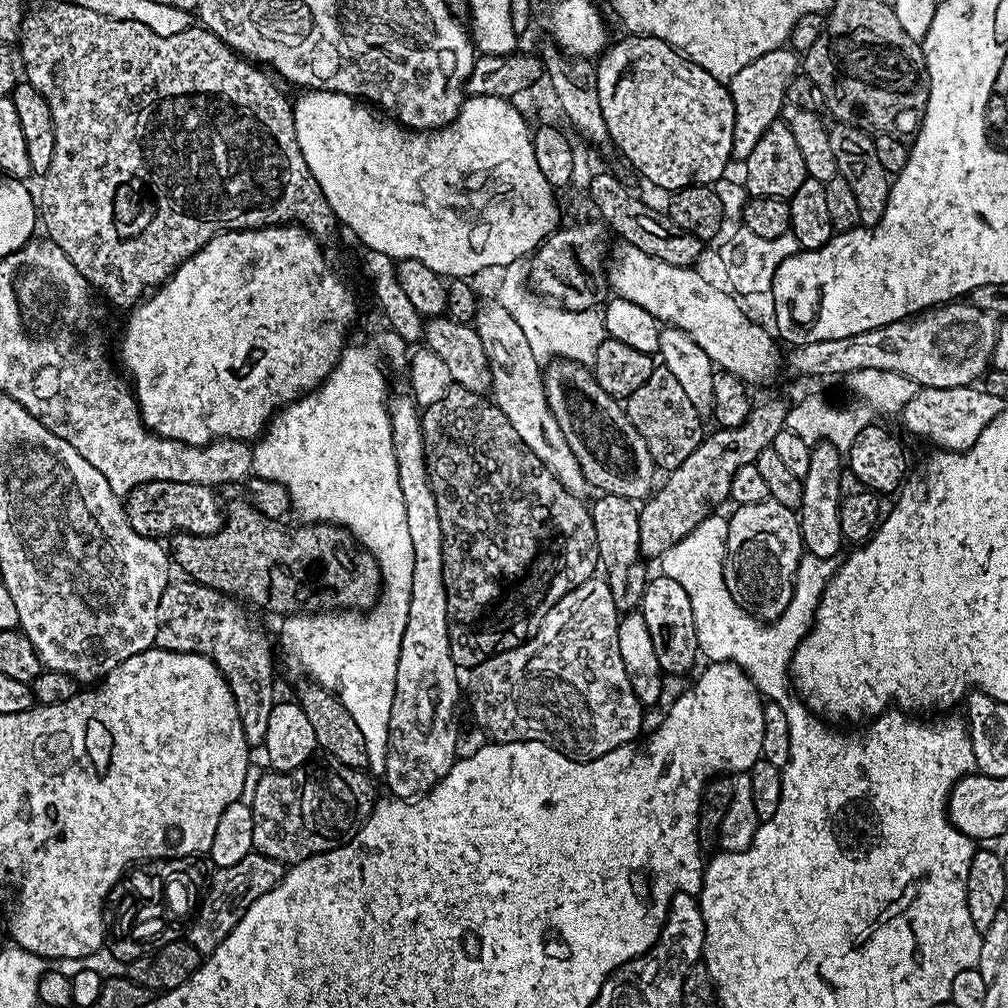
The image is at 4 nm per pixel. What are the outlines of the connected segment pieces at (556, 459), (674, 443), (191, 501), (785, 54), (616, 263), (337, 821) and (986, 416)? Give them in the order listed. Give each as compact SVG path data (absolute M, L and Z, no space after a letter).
M484 302L476 311L474 327L478 338L482 338L482 346L486 350L490 366L491 399L502 410L502 414L510 418L510 426L514 426L518 438L522 438L522 442L530 446L536 457L559 478L562 486L566 486L568 492L583 497L584 488L589 487L588 479L582 474L582 466L578 466L578 458L574 458L574 450L570 450L570 442L566 442L566 434L562 434L562 426L558 426L558 418L554 418L550 410L544 389L541 357L530 350L530 342L526 342L522 326L518 326L510 310L506 310L498 302Z
M663 366L653 367L650 378L646 378L646 382L642 382L642 386L628 396L626 411L638 434L642 434L652 460L660 470L682 466L682 462L694 454L706 435L706 428L700 425L703 424L702 418L694 410L694 402L686 398L678 378L674 378L674 374Z
M146 482L130 490L124 500L124 512L130 526L143 536L168 538L174 532L189 532L195 536L209 536L224 525L225 509L216 497L217 489L207 484L190 482Z
M791 47L775 48L770 54L762 54L750 66L742 66L738 74L730 81L730 91L734 102L734 146L732 147L732 160L743 162L748 159L750 150L758 146L758 138L766 134L766 130L772 124L781 119L788 84L798 75L802 60Z
M617 243L610 256L608 283L616 296L626 298L650 310L650 314L661 325L671 326L690 334L702 350L711 358L717 369L734 374L739 380L760 384L771 378L776 363L781 363L782 352L772 341L773 333L755 324L740 309L741 301L731 291L715 288L695 267L670 266L662 258L642 254L638 246Z
M331 758L323 759L303 764L301 768L289 772L265 771L258 784L250 789L250 803L254 814L252 847L255 851L274 858L285 866L291 866L299 860L329 852L352 840L354 834L366 822L366 818L370 818L374 803L371 784L373 781L363 771Z
M954 386L953 388L920 388L910 402L906 402L902 419L904 428L937 444L937 449L949 454L968 452L974 442L994 422L994 418L1006 407L1002 398L994 398L994 394L984 391L980 386Z

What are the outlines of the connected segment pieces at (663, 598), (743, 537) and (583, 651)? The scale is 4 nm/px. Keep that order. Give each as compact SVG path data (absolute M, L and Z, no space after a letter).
M656 574L653 580L651 577L644 585L644 597L638 611L646 618L661 673L690 671L700 651L694 626L694 610L690 610L690 594L686 594L686 590L682 590L674 578Z
M772 499L753 504L741 504L726 520L724 542L724 577L726 590L758 620L771 622L784 611L792 596L796 571L801 556L805 555L804 541L800 539L800 521L791 508Z
M593 578L582 582L570 594L566 594L559 602L544 615L542 626L529 640L519 644L517 648L511 648L505 652L499 652L496 656L491 656L489 660L482 661L479 666L471 669L466 678L466 700L472 703L472 716L476 719L476 724L485 732L489 741L497 744L509 744L519 740L533 740L542 742L559 752L565 752L567 756L578 760L597 760L602 754L614 750L623 744L633 743L640 732L640 727L644 724L645 705L641 704L640 699L634 694L630 686L630 680L626 674L626 666L622 666L622 654L618 654L618 626L620 616L614 606L614 594L610 594L608 581L603 578Z

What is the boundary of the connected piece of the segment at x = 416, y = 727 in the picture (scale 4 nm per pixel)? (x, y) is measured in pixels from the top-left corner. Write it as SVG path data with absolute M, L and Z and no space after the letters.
M404 390L388 401L390 426L388 431L394 442L394 462L398 470L398 486L402 490L402 502L406 502L406 524L410 526L410 540L414 542L414 577L410 594L410 607L402 646L399 647L398 671L395 679L394 703L387 722L386 766L383 781L395 799L415 799L425 795L452 769L458 753L458 728L454 722L456 704L462 698L462 682L449 644L449 603L446 602L444 567L442 566L442 522L438 518L438 502L430 482L426 466L426 450L422 438L422 415L415 396Z

